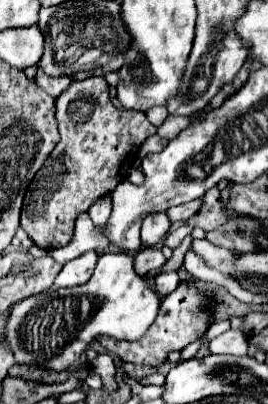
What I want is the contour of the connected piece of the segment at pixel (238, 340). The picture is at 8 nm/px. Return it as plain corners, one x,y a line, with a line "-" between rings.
229,329
217,339
209,341
209,349
211,353
217,353
217,355
247,355
249,339
245,333

